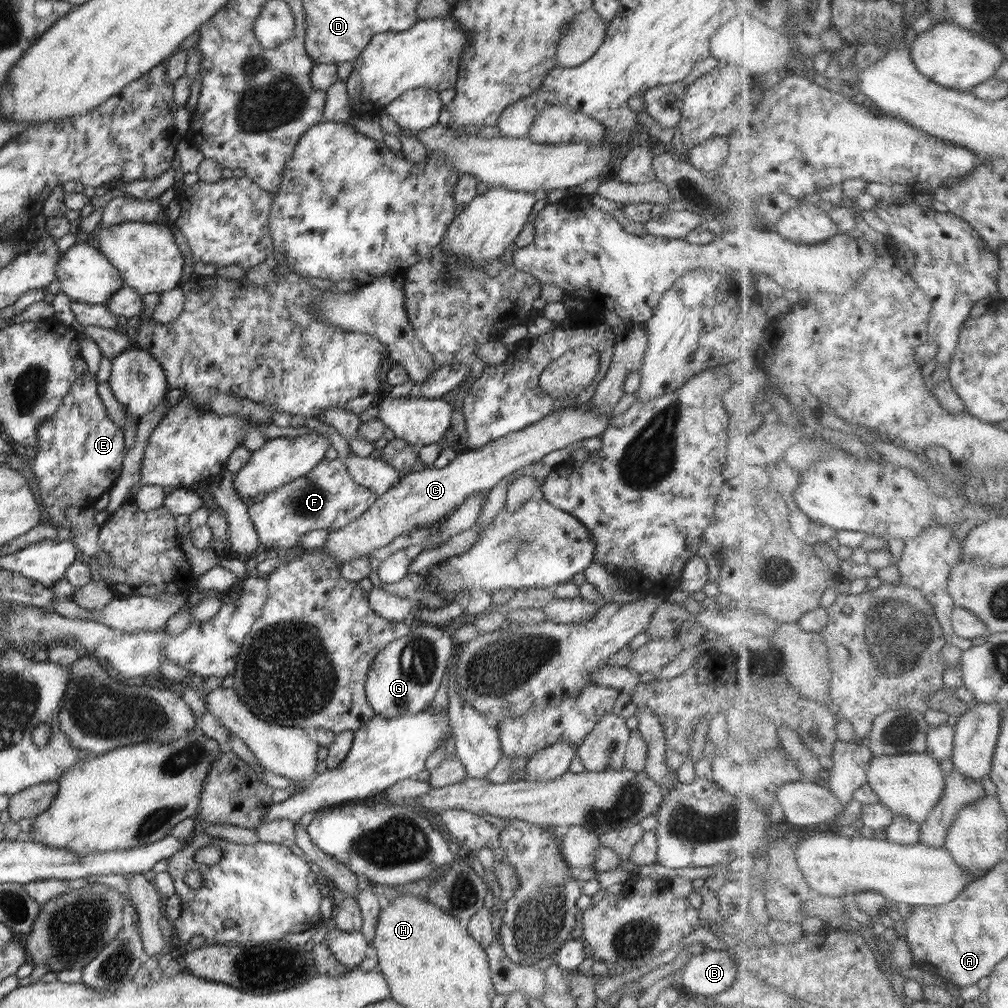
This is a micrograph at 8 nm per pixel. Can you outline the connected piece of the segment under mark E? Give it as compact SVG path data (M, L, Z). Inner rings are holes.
M86 369L86 373L80 375L80 378L72 383L68 395L64 395L62 403L58 405L58 410L54 415L38 427L36 449L38 451L34 459L28 460L30 472L34 473L36 480L38 480L40 500L46 504L44 512L48 514L49 523L56 527L60 527L60 524L63 524L66 520L68 506L80 506L82 508L97 506L98 498L107 496L114 482L118 480L127 451L126 446L124 446L124 433L122 428L118 427L112 421L112 418L108 417L106 407L98 394L97 377L92 377L92 373L88 369Z

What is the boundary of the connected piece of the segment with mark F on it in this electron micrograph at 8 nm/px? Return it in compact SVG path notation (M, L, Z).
M324 459L308 474L296 478L268 493L260 502L248 506L248 514L260 542L270 549L292 548L310 530L340 530L360 514L364 514L378 495L368 487L356 483L343 460Z

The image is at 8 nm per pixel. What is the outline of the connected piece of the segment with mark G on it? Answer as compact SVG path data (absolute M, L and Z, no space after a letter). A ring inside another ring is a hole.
M417 622L412 631L388 645L372 660L366 674L365 696L375 715L386 718L419 714L430 708L452 657L455 641L442 627Z

